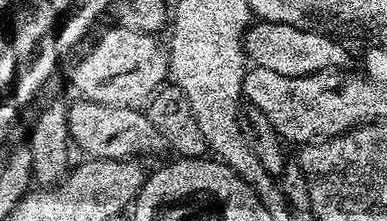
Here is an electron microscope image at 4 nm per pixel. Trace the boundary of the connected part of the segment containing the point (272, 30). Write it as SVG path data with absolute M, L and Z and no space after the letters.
M258 20L250 24L245 32L245 56L258 69L275 71L275 75L287 75L288 77L310 77L316 73L331 73L345 71L350 68L349 53L340 45L340 40L326 35L316 29L300 29L287 23L271 23Z

